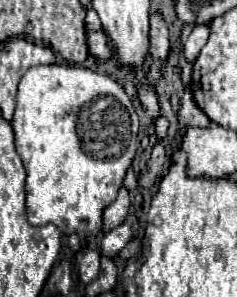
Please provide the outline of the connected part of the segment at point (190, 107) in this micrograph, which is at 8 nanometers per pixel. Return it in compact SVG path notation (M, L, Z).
M185 88L183 98L181 98L181 110L179 110L179 132L185 132L185 128L189 126L199 126L199 128L207 128L211 124L211 120L197 108L193 94L189 88Z

